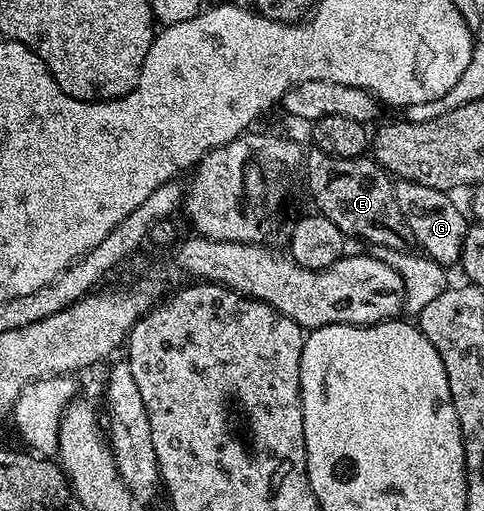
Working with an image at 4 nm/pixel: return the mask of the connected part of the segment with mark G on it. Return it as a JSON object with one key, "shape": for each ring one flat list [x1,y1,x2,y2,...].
{"shape":[[406,179,394,183,396,205,400,205,400,213,408,225,413,242,419,243,426,258,434,259,443,267,453,268,462,257,464,233,468,226,467,212,453,203,451,196,440,189,432,189,428,185,410,183]]}

